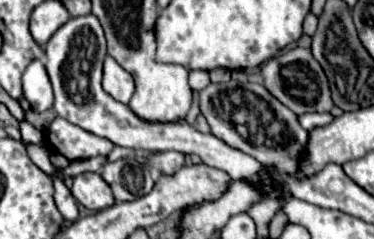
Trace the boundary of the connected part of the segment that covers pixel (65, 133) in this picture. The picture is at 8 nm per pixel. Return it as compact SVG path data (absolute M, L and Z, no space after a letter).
M54 118L52 124L46 128L46 140L50 146L68 160L92 158L98 154L108 154L112 150L112 142L108 138L98 138L66 118Z

